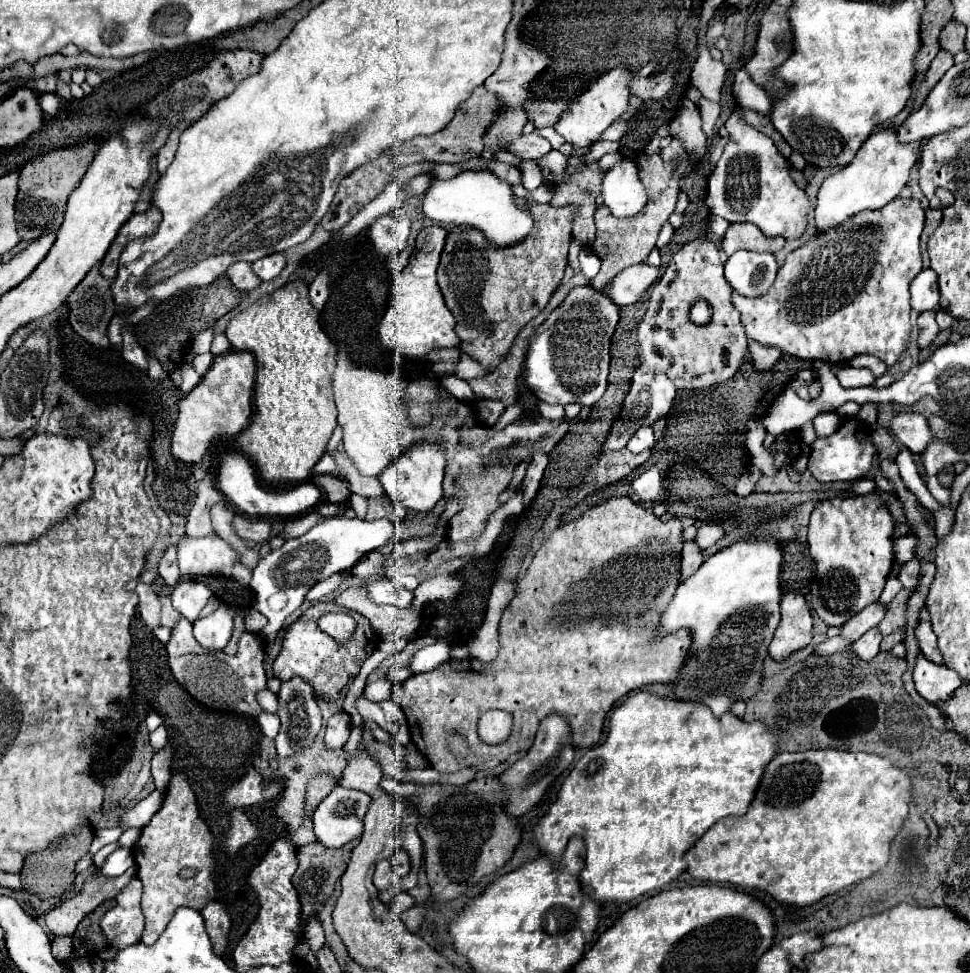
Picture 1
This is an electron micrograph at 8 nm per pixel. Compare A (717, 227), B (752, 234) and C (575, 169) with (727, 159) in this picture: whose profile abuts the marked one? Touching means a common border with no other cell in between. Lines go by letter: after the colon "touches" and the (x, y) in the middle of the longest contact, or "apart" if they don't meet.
A: touches (722, 217)
B: touches (759, 229)
C: apart

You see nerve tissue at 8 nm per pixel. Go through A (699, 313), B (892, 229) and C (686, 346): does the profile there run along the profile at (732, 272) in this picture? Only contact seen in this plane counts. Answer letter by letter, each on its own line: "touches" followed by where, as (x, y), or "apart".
A: apart
B: touches (761, 294)
C: touches (726, 278)

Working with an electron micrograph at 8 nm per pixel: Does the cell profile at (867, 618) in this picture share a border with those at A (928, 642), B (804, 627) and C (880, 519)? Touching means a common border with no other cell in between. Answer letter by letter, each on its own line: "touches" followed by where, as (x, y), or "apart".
A: apart
B: apart
C: touches (860, 611)

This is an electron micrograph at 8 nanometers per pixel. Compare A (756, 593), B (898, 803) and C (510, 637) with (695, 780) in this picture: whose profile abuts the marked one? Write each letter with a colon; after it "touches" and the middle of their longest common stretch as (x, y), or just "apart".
A: touches (703, 703)
B: touches (728, 815)
C: touches (599, 742)

